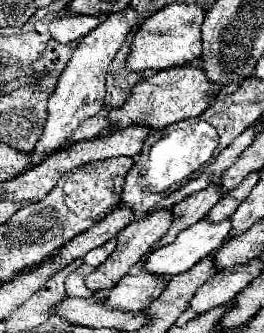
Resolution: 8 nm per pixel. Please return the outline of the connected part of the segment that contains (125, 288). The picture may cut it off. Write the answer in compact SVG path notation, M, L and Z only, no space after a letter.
M149 273L139 275L125 275L119 283L109 289L103 303L115 311L143 311L153 299L161 295L167 281L163 277L155 277Z

